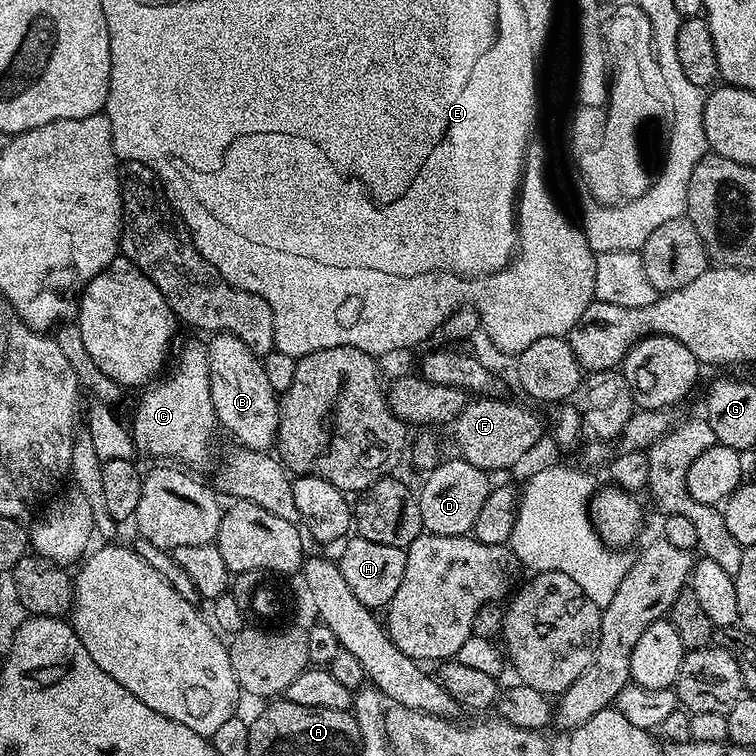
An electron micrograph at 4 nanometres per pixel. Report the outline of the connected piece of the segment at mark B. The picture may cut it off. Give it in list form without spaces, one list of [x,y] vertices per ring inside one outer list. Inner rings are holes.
[[[229,332],[215,333],[207,341],[208,365],[210,366],[210,398],[214,398],[214,410],[219,427],[228,432],[241,447],[267,452],[275,445],[278,434],[278,414],[280,413],[280,402],[274,386],[266,379],[261,357],[253,354],[250,346]]]

